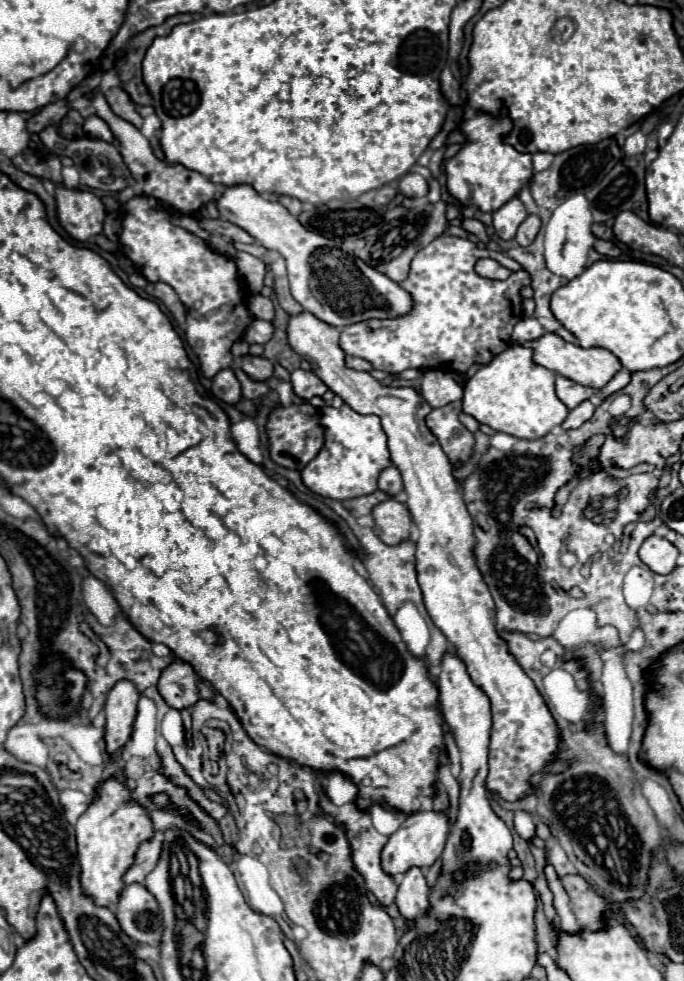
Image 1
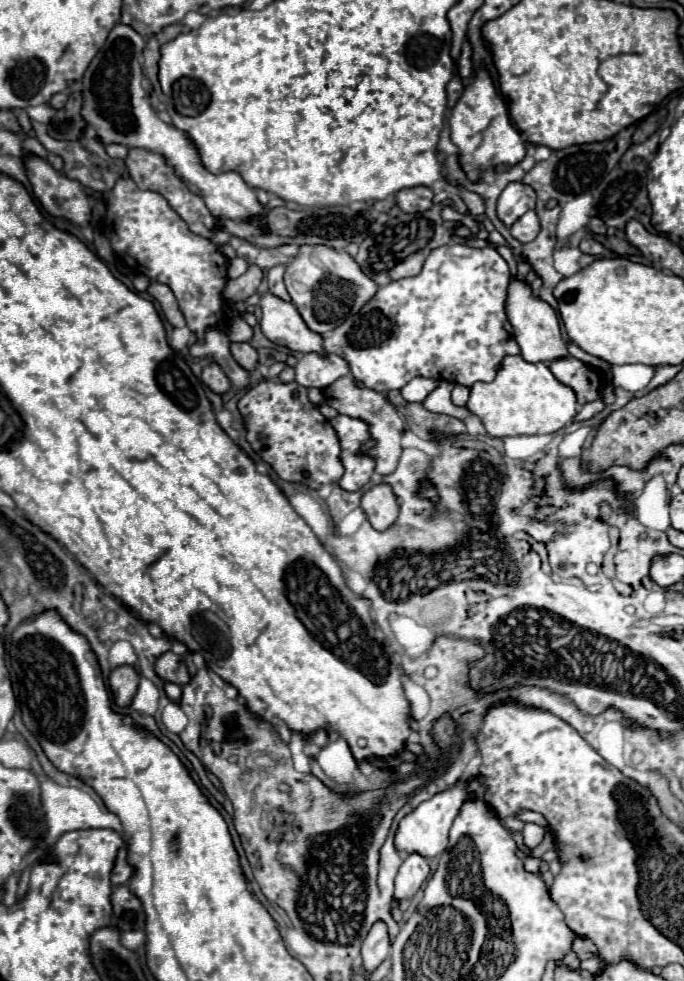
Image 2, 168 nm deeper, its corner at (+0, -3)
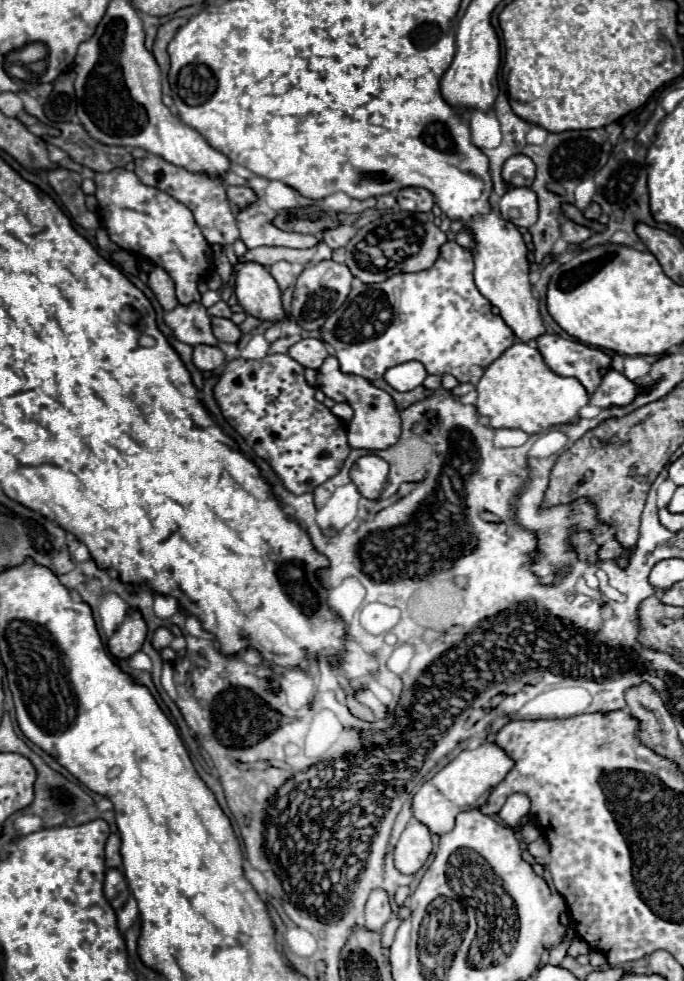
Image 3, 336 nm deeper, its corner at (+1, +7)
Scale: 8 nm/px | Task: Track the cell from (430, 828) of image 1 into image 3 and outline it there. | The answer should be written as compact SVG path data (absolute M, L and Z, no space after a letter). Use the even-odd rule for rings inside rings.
M483 743L477 749L465 749L435 777L421 785L421 789L413 797L411 813L431 831L431 835L445 835L453 829L455 817L461 811L479 809L487 801L491 789L499 785L499 781L503 781L511 767L513 761L493 743Z

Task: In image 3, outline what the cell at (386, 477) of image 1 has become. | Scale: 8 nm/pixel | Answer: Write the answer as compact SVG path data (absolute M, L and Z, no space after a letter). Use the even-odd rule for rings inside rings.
M327 357L327 361L317 371L317 387L333 401L347 403L353 407L355 415L347 425L347 441L351 449L365 449L365 451L383 451L393 447L401 435L401 417L395 407L393 397L369 383L363 377L351 377L339 371L339 363L335 357ZM357 429L361 429L357 433Z

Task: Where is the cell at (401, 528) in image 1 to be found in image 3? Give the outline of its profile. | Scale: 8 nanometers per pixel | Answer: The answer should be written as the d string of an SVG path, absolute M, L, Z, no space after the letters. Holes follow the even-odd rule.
M377 455L361 457L351 469L351 481L359 489L365 499L379 499L383 493L383 485L387 483L389 465Z

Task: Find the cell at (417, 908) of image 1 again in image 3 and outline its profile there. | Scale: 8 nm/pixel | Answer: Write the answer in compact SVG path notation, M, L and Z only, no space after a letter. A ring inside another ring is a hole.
M411 821L395 847L395 867L403 875L417 873L431 853L431 833L419 821Z

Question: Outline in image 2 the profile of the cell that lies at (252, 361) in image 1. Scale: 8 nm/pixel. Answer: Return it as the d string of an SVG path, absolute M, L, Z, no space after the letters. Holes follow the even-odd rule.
M230 343L230 351L232 351L232 357L238 361L238 365L244 367L246 371L252 371L254 367L258 367L258 353L250 343Z

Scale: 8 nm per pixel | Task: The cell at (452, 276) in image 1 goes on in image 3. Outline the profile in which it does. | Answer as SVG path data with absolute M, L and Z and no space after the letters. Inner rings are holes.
M447 241L445 245L439 247L439 257L435 261L433 267L425 269L425 271L417 271L417 273L397 273L389 279L385 279L383 283L375 283L375 285L365 285L365 283L355 283L347 301L325 321L325 325L321 327L321 339L331 347L331 353L339 359L339 365L341 365L341 371L343 373L353 373L353 375L361 375L369 381L375 381L375 379L381 379L385 375L387 369L395 367L395 365L401 365L401 363L407 363L407 361L419 361L425 365L427 373L431 375L445 375L445 373L451 373L457 377L459 383L469 383L469 369L473 365L479 365L479 367L489 367L497 357L503 355L505 349L509 349L513 345L513 331L505 325L505 321L499 317L499 315L493 315L491 311L491 303L479 293L475 281L473 281L473 253L471 249L465 249L461 245L457 245L455 241Z

